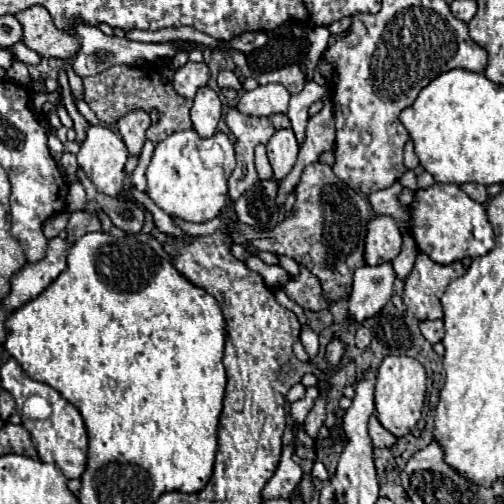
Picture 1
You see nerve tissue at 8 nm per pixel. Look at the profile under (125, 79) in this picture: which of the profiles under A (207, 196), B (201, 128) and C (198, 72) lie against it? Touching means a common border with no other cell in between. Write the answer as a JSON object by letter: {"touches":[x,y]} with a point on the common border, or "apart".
{"A":{"touches":[171,134]},"B":{"touches":[189,114]},"C":{"touches":[179,93]}}

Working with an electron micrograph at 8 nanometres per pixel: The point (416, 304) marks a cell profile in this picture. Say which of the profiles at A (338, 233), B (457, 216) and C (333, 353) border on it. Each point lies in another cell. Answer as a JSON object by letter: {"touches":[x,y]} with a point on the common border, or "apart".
{"A":"apart","B":{"touches":[435,261]},"C":"apart"}

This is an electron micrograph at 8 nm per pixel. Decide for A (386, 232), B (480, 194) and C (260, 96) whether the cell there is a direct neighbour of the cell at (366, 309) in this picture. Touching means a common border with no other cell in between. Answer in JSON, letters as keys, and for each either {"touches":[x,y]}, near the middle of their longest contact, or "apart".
{"A":{"touches":[378,265]},"B":"apart","C":"apart"}

